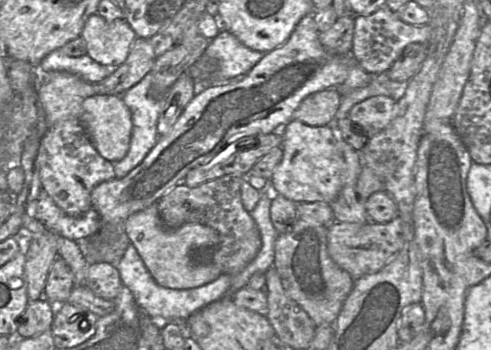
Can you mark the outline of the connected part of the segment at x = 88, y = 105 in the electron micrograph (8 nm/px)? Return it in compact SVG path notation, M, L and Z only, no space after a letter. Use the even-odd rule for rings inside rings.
M95 94L84 99L80 112L80 121L98 153L110 162L123 159L128 153L133 129L130 109L121 95Z

